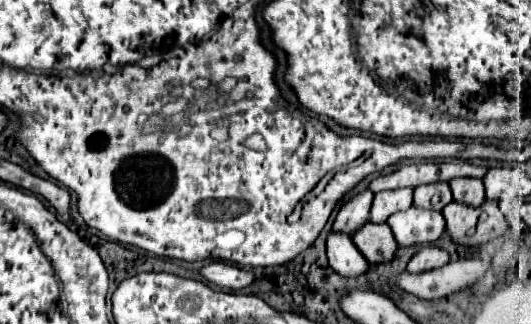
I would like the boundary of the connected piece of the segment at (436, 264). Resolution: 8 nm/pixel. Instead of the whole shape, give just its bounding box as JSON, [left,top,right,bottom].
[407,246,449,274]

